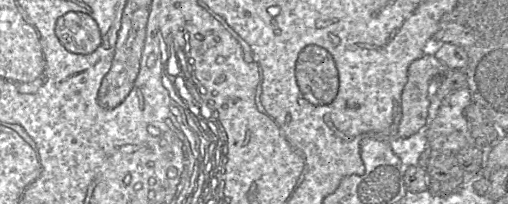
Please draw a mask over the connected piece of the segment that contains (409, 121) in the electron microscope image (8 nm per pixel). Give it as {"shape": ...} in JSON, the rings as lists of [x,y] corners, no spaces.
{"shape":[[[424,54],[409,65],[407,82],[401,94],[402,117],[397,132],[399,138],[411,137],[426,124],[430,83],[447,70],[449,68],[431,54]]]}

